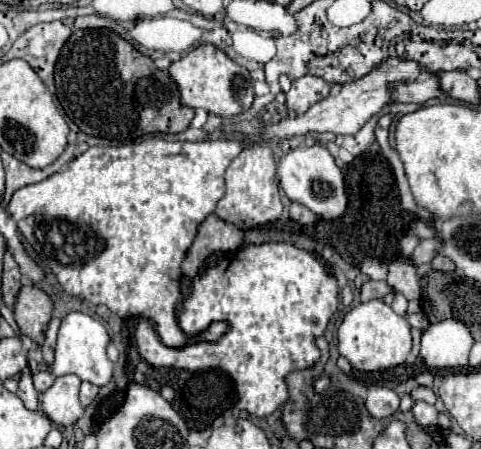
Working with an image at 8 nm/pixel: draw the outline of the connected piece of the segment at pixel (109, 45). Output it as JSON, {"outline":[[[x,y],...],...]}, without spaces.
{"outline":[[[77,30],[65,42],[57,66],[55,66],[55,86],[57,98],[65,114],[89,136],[99,136],[115,140],[119,144],[137,142],[137,138],[155,132],[183,132],[189,128],[193,118],[193,108],[181,104],[177,84],[171,80],[167,70],[157,70],[153,60],[139,50],[135,50],[127,40],[111,30]]]}

